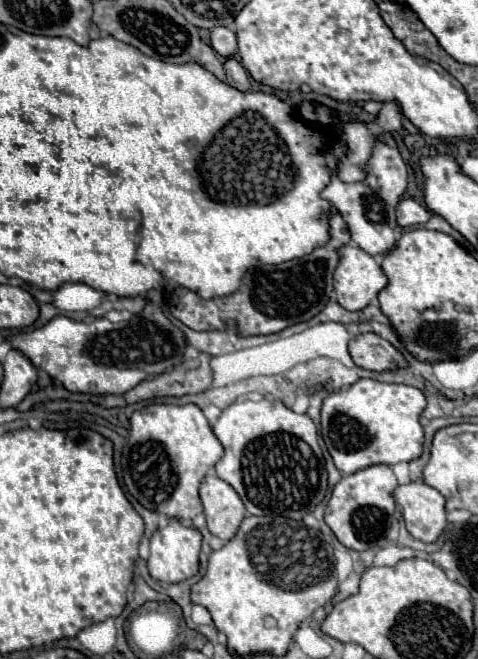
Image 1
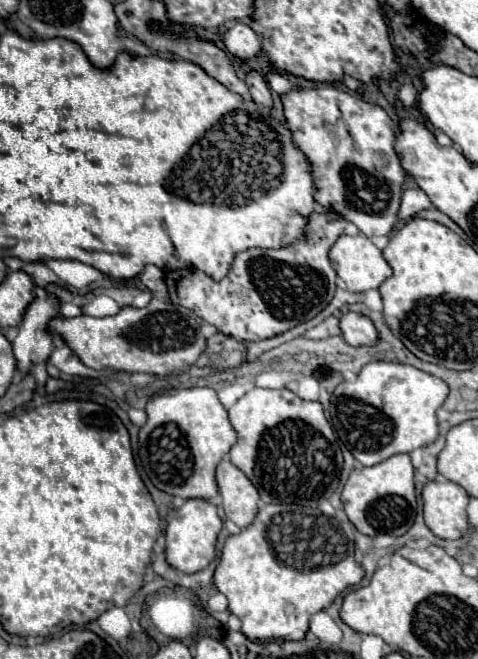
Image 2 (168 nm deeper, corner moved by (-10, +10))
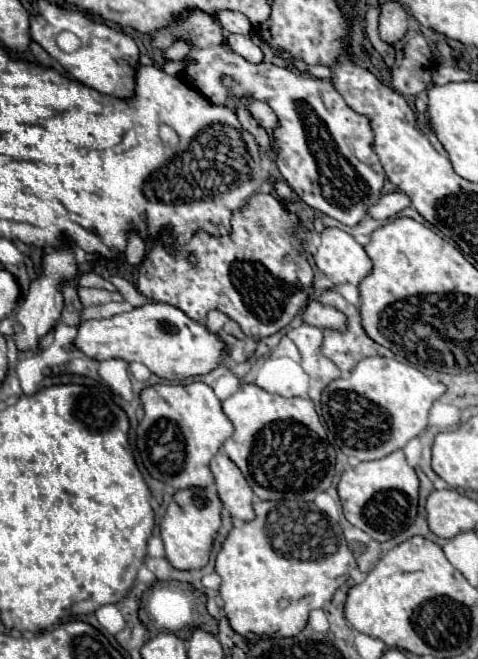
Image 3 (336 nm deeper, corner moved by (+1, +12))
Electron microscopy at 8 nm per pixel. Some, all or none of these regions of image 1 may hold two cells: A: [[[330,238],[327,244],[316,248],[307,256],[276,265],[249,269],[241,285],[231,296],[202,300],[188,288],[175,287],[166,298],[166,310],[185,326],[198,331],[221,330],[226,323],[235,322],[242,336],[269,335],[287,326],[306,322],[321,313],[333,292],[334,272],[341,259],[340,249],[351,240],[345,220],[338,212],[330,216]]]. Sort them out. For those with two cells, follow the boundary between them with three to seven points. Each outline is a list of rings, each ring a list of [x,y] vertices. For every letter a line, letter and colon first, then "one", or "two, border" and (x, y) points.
A: one

